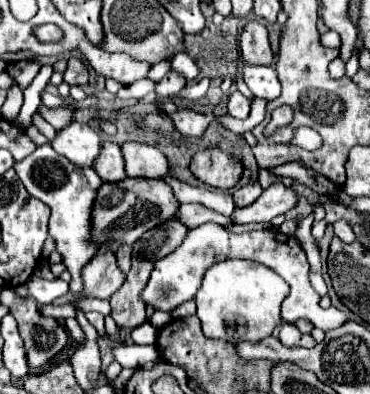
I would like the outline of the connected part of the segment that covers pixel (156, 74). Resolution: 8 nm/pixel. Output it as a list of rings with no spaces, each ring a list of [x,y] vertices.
[[[166,59],[152,66],[147,78],[152,81],[160,81],[170,68],[171,61]]]

